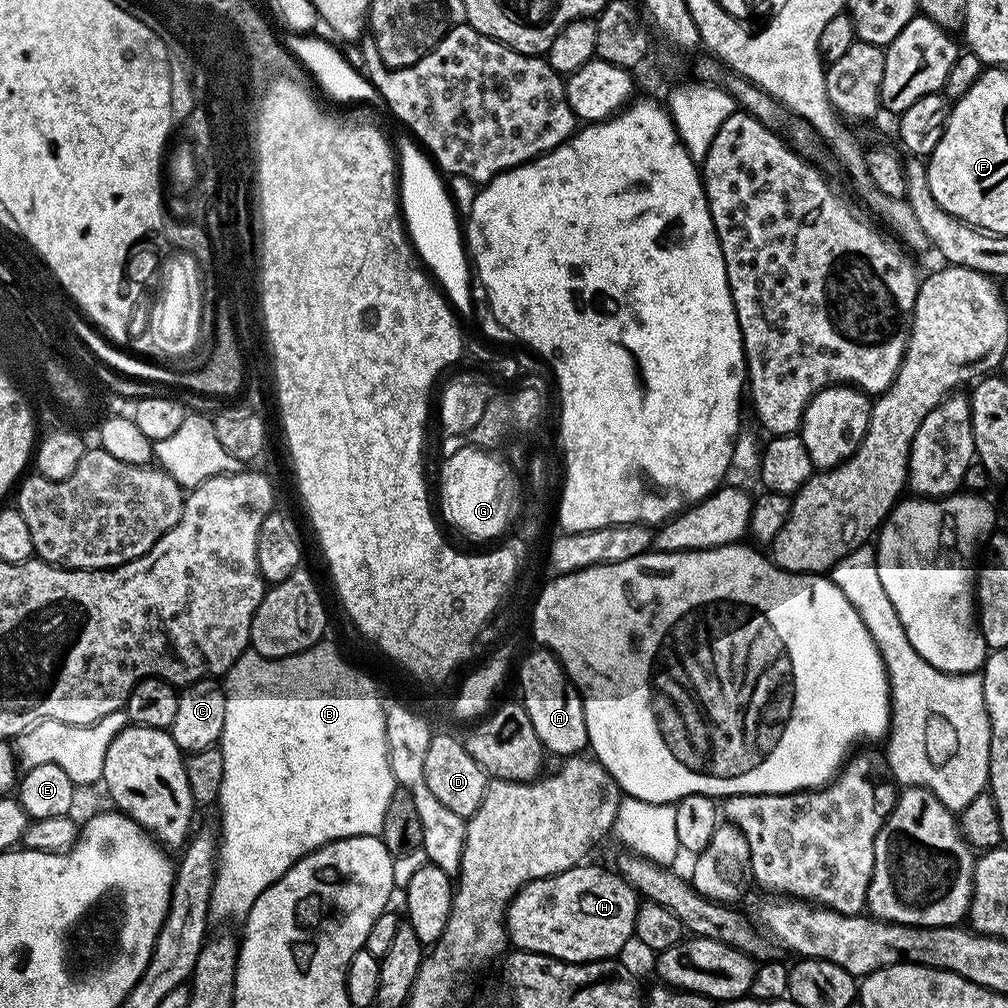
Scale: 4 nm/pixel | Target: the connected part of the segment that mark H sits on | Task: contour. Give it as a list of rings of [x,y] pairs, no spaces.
[[[585,862],[550,878],[531,880],[508,903],[509,941],[517,949],[541,952],[570,964],[619,957],[628,939],[633,939],[636,911],[642,900],[619,872],[608,868],[595,868],[592,862]]]

